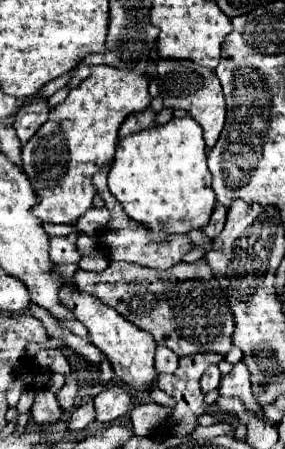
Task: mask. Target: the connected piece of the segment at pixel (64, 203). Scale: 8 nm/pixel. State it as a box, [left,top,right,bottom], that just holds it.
[22,65,152,223]

